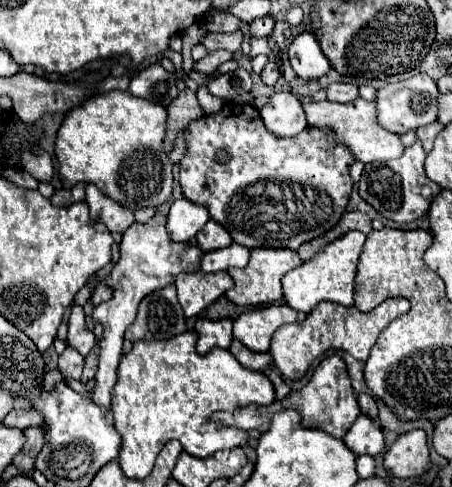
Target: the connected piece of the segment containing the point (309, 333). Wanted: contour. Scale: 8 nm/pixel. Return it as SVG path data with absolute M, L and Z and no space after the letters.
M390 297L384 303L380 303L376 309L372 309L370 313L362 313L356 307L342 307L330 301L322 301L308 313L306 321L294 323L294 325L282 325L272 337L270 353L280 373L286 379L294 379L294 381L302 379L308 367L312 365L312 361L328 349L342 349L360 361L366 361L378 335L396 317L404 315L408 309L410 309L410 301L406 297Z

